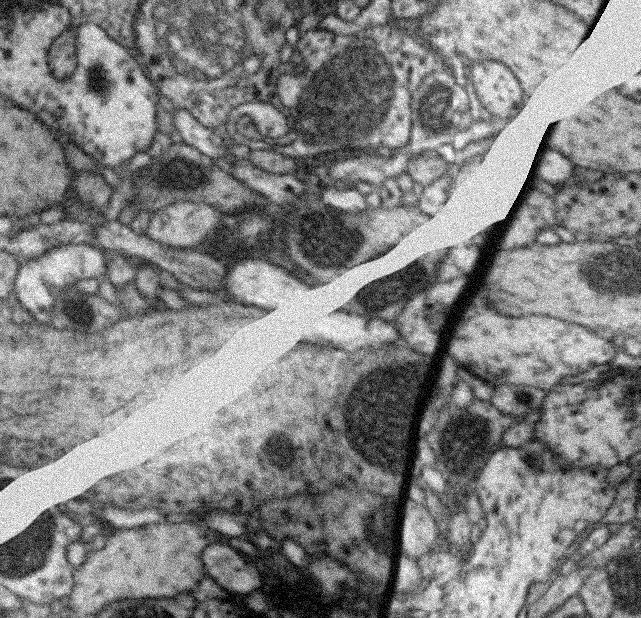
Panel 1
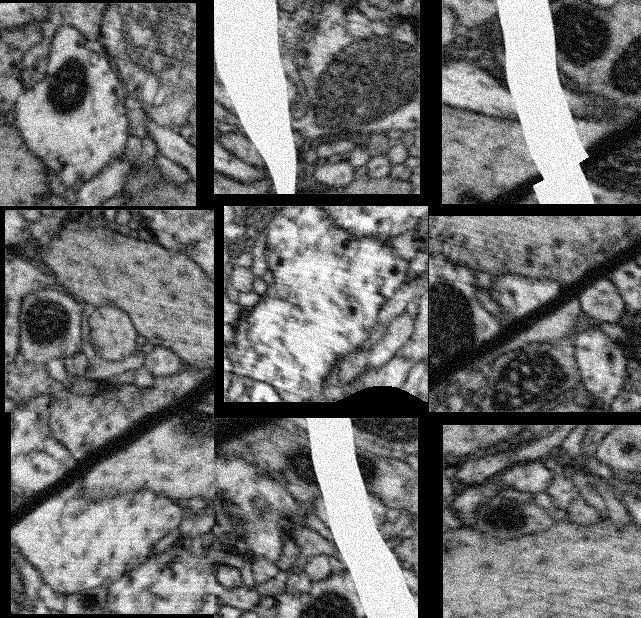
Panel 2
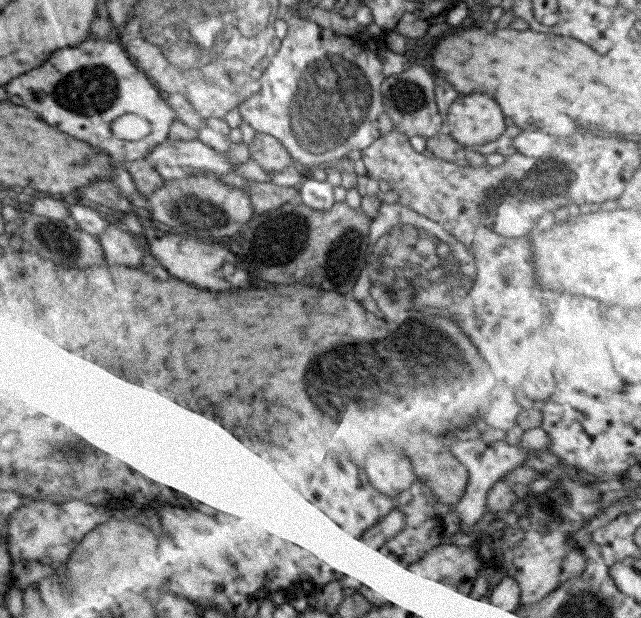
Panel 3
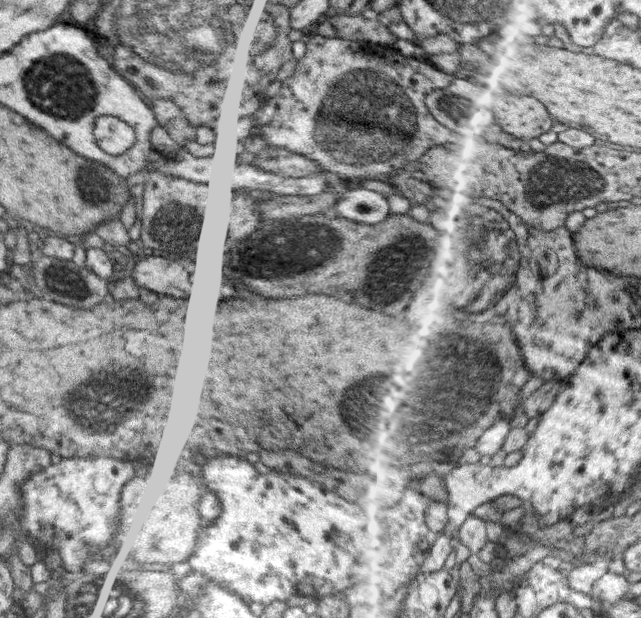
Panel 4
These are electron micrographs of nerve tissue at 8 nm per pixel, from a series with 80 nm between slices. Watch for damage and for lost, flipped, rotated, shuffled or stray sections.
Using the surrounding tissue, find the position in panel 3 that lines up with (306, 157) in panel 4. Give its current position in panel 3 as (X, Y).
(286, 144)

